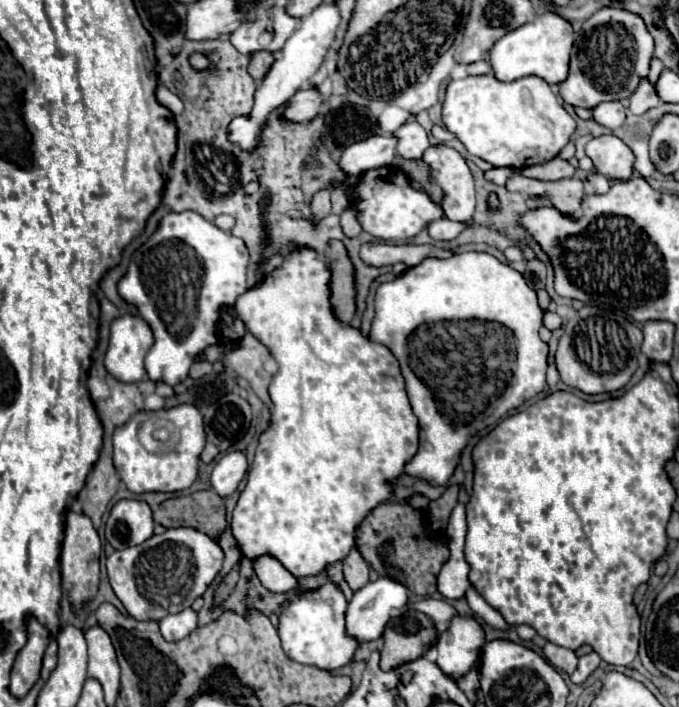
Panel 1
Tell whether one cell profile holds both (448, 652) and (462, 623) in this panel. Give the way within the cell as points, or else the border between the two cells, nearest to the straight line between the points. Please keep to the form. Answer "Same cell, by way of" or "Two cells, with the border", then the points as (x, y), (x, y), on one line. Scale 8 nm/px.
Same cell, by way of (456, 638)

